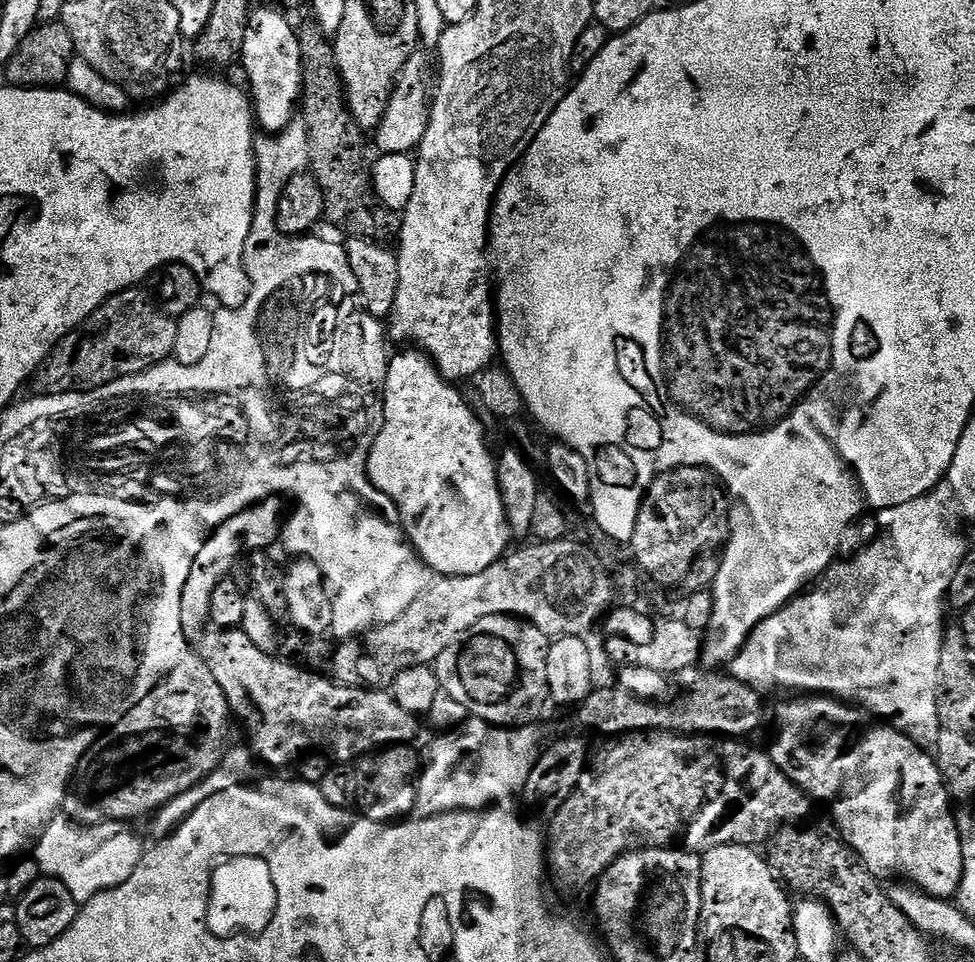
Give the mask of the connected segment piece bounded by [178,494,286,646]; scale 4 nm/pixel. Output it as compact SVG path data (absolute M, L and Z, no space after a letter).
M276 494L266 496L251 506L239 509L229 520L217 524L204 540L202 550L198 550L198 558L194 558L190 566L190 578L186 578L186 586L182 586L182 610L178 610L182 617L182 634L189 645L199 645L200 639L209 631L210 594L217 582L231 573L232 563L246 552L271 549L271 544L281 539L286 507L278 497Z

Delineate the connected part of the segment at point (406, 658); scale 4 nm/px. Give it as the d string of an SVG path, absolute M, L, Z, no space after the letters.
M572 539L532 542L529 548L520 548L517 552L509 551L478 574L433 579L427 590L418 594L414 602L410 602L410 606L400 609L398 618L368 629L359 638L345 638L340 645L337 643L330 657L331 679L351 688L359 686L373 690L387 689L400 669L408 668L412 664L431 665L455 636L462 634L474 621L487 616L515 616L527 620L549 638L583 637L588 634L584 632L590 631L596 623L599 625L605 613L613 607L614 580L610 572L608 576L607 570L600 565L599 558L586 545Z

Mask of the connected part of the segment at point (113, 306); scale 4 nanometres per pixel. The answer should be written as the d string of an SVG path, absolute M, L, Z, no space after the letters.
M125 290L112 296L102 306L92 311L91 316L75 328L73 332L61 336L52 348L52 352L44 359L43 364L36 369L34 381L35 391L40 394L55 394L58 392L79 392L95 390L108 385L112 380L120 380L123 376L133 376L153 368L163 360L172 356L174 338L176 337L176 320L164 313L164 309L156 303L147 291Z

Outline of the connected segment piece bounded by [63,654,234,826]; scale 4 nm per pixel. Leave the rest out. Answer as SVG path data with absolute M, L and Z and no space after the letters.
M186 654L168 675L157 684L156 689L138 706L131 708L117 724L113 724L86 750L78 766L72 771L68 793L64 795L64 815L73 824L111 824L133 822L138 816L149 817L164 804L190 790L196 783L211 774L222 762L230 747L234 717L228 709L222 686L214 682L210 666L206 666L199 654Z

